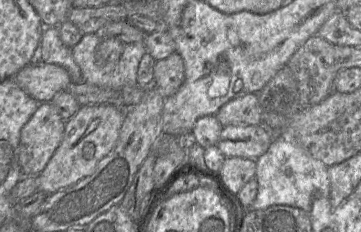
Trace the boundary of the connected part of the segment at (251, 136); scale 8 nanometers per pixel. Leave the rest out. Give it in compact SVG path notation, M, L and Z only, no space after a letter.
M229 125L222 128L216 147L226 157L257 160L270 147L274 137L263 125Z

